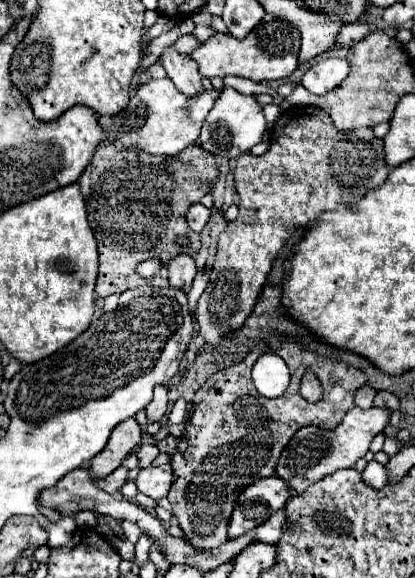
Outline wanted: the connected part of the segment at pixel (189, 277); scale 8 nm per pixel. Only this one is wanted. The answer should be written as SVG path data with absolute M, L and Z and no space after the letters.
M181 253L179 257L171 259L167 269L169 269L169 285L171 287L179 287L181 291L191 289L191 283L197 275L197 267L195 267L195 261L189 255Z

